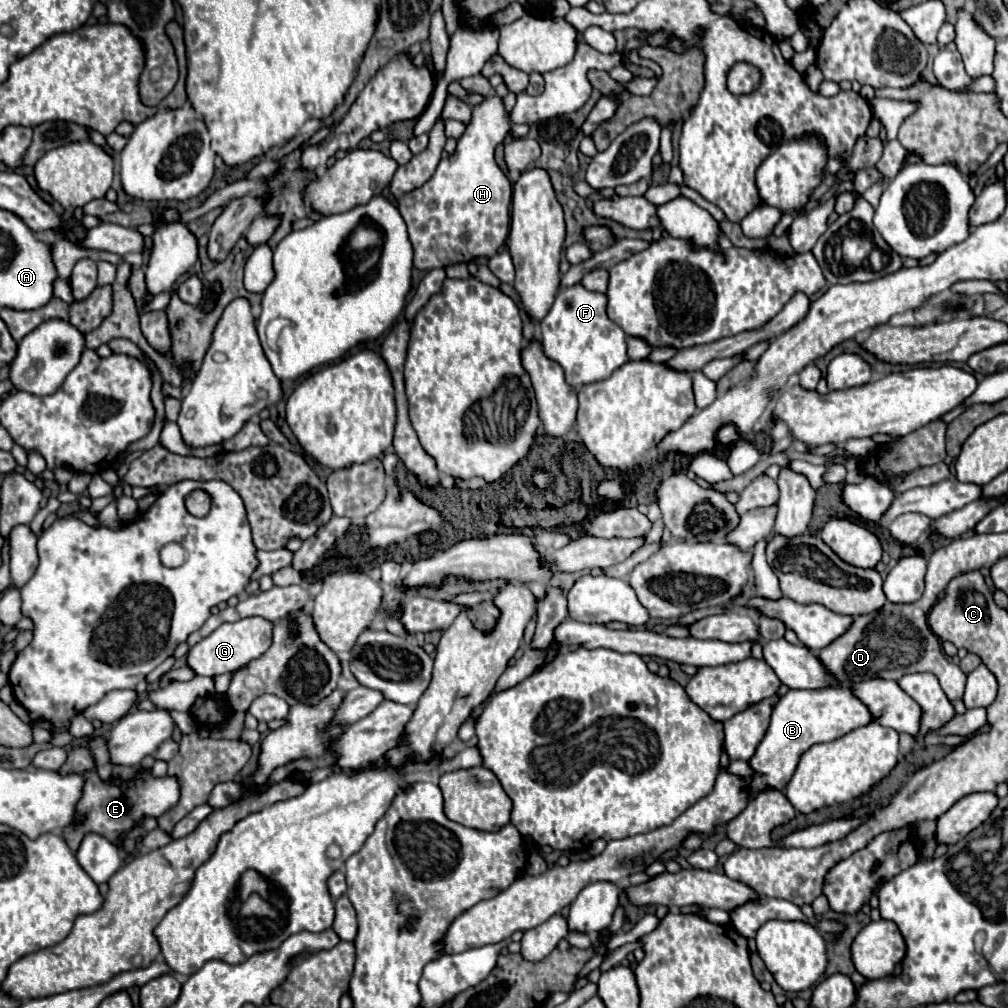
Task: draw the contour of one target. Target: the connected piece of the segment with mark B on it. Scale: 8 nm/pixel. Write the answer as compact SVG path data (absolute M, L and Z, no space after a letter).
M840 686L822 690L788 690L788 694L776 702L766 736L750 758L750 768L754 774L748 778L744 788L750 794L750 800L768 788L784 790L798 766L800 756L812 744L836 740L838 736L844 736L862 724L870 724L870 720L872 716L868 708L848 688Z

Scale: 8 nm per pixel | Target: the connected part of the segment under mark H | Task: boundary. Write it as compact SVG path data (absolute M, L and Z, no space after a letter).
M498 94L484 98L480 104L472 108L472 120L466 126L466 132L458 138L456 152L440 160L434 176L424 186L406 192L398 200L396 206L408 224L408 236L414 246L414 266L418 270L450 266L444 264L444 254L452 264L470 262L478 256L492 258L498 252L498 248L502 248L502 244L506 242L510 230L512 184L498 168L494 160L494 148L500 142L504 142L504 138L510 134L510 128L512 128L512 120L510 120L510 112L504 108L504 100Z

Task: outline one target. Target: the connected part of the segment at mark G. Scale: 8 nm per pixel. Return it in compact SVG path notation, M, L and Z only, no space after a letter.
M260 616L242 618L232 624L222 624L210 636L206 636L188 650L188 668L192 668L198 676L220 676L236 672L250 660L262 656L270 646L270 640L272 640L272 622L262 620Z

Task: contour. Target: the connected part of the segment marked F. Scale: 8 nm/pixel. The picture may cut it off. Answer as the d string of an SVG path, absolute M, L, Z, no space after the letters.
M574 284L558 292L540 326L544 354L564 368L566 382L570 386L604 380L628 360L622 328L618 328L618 324L606 316L606 296L600 292L590 292L582 288L582 284Z

